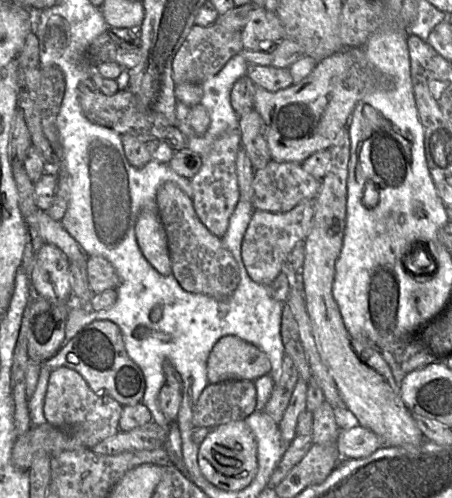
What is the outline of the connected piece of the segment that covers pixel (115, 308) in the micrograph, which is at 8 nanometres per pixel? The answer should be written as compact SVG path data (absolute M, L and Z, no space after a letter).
M77 62L70 67L59 67L65 77L65 93L57 115L56 126L58 130L61 161L59 171L67 178L70 200L68 209L60 220L64 229L80 245L87 256L101 256L107 259L116 269L119 276L119 285L116 288L116 302L108 309L91 310L89 306L73 306L68 314L65 327L65 337L61 344L64 347L84 326L97 319L109 319L113 321L122 334L124 346L129 357L140 367L146 389L141 400L150 411L152 420L160 425L168 424L160 410L158 394L160 389L166 384L166 378L162 363L169 360L182 379L182 396L179 412L175 422L178 424L181 434L182 455L185 466L188 470L187 477L192 481L194 474L194 464L198 464L199 444L194 442L193 433L196 427L193 424L193 410L202 391L209 385L207 378L207 360L214 344L227 335L237 336L266 353L272 370L271 375L257 378L254 385L257 393L257 412L263 412L270 399L274 379L279 378L283 358L285 356L284 344L281 337L281 318L284 303L274 300L268 293L268 286L259 284L251 279L242 258L242 242L246 230L250 224L254 209L249 201L240 197L231 217L226 233L221 239L223 245L231 252L239 268L240 280L234 292L223 300L218 300L203 293L193 293L184 290L173 274L160 274L142 254L135 234L135 226L141 210L156 202L157 190L165 182L173 182L192 199L193 191L190 179L182 177L174 172L168 163L161 163L151 159L142 168L133 167L127 160L122 145L121 135L115 130L101 126L89 121L84 115L79 102L79 85L92 75L92 69L83 67L84 74L76 69Z

